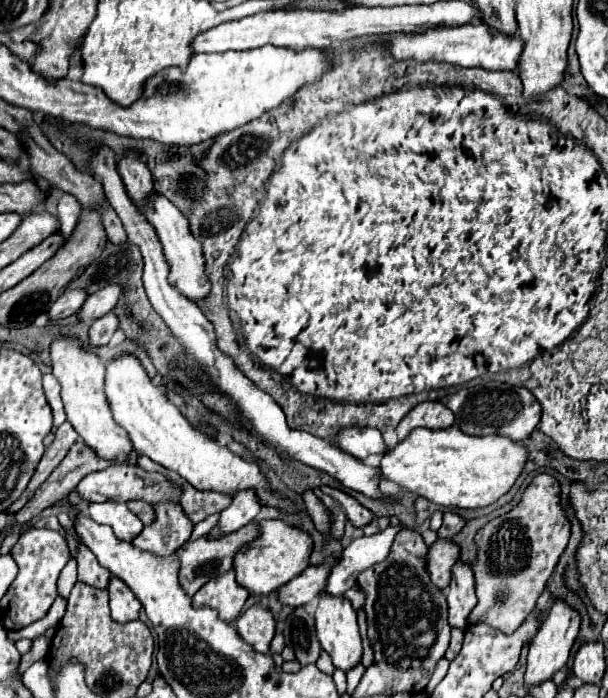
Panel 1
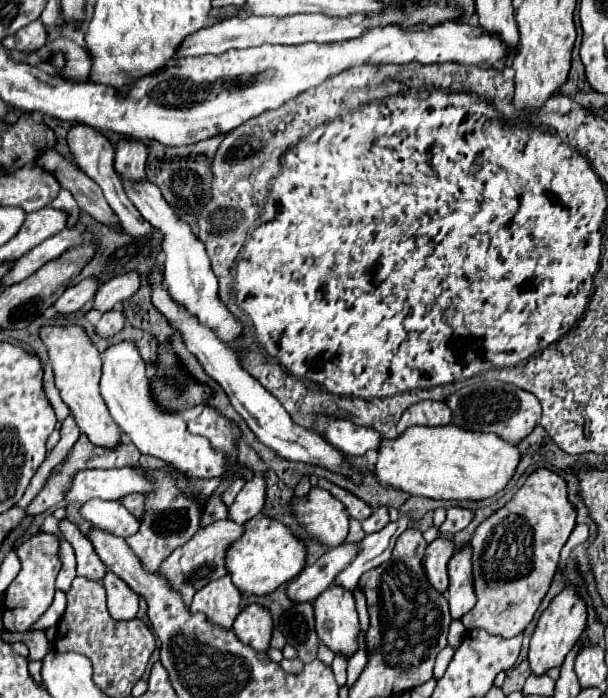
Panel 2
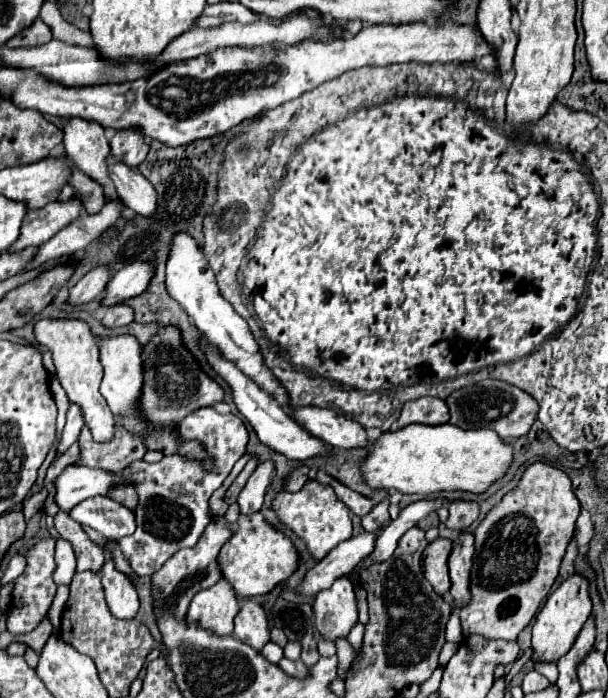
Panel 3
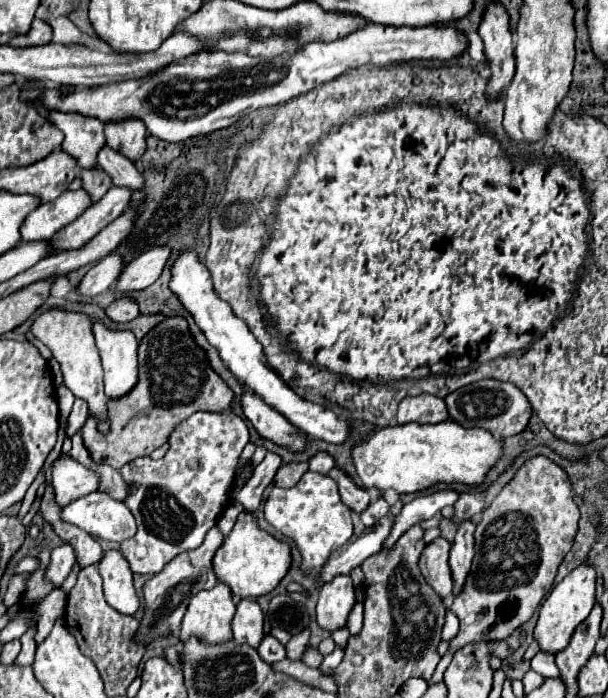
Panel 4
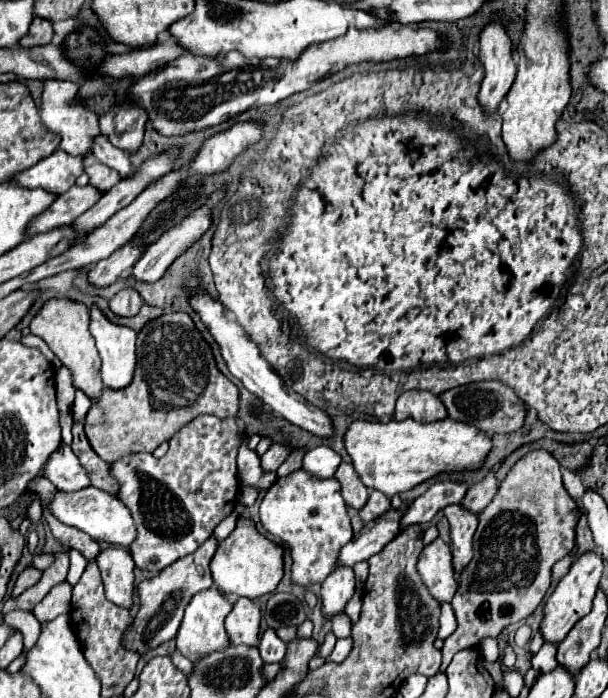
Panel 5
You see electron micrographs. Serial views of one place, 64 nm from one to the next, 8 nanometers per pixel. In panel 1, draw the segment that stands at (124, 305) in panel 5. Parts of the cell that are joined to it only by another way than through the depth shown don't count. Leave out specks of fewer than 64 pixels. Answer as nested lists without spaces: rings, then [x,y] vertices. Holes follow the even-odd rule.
[[[112,312],[102,316],[102,318],[98,318],[88,330],[88,344],[90,346],[104,346],[104,344],[108,344],[112,334],[116,332],[116,328],[118,328],[118,320],[116,320],[116,316]]]

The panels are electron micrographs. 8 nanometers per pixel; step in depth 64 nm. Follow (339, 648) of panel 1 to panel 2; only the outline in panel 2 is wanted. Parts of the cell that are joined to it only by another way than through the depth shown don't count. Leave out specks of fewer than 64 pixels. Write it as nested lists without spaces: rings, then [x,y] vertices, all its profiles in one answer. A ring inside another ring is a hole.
[[[328,588],[314,602],[316,634],[336,656],[350,658],[358,650],[358,614],[354,608],[352,592]]]

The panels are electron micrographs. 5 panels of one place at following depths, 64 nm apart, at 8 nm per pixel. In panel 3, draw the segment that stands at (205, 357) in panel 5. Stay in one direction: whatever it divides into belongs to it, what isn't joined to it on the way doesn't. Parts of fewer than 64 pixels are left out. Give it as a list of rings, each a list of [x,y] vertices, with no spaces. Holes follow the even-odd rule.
[[[174,326],[160,328],[158,334],[150,340],[150,344],[142,350],[142,358],[144,358],[144,392],[140,406],[152,426],[178,424],[198,408],[222,402],[224,390],[198,368],[192,354],[182,346],[178,328]],[[116,424],[116,434],[110,442],[94,442],[88,428],[82,428],[80,438],[80,458],[74,462],[78,466],[90,466],[90,468],[102,468],[110,472],[122,472],[128,468],[128,464],[142,460],[146,454],[144,442],[138,436],[132,436],[130,432],[124,432],[120,424]]]

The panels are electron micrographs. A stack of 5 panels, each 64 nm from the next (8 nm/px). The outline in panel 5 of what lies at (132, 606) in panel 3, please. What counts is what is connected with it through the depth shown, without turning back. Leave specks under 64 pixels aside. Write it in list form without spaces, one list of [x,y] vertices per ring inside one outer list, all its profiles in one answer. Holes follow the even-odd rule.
[[[106,548],[96,558],[96,564],[102,574],[106,598],[122,608],[132,608],[132,590],[134,590],[134,564],[126,548]]]

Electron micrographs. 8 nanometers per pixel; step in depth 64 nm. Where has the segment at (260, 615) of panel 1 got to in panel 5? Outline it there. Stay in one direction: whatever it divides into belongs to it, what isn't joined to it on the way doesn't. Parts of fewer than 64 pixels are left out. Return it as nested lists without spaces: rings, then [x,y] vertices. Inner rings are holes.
[[[240,598],[226,618],[226,632],[230,636],[230,642],[258,646],[260,618],[262,616],[258,604],[250,598]]]

